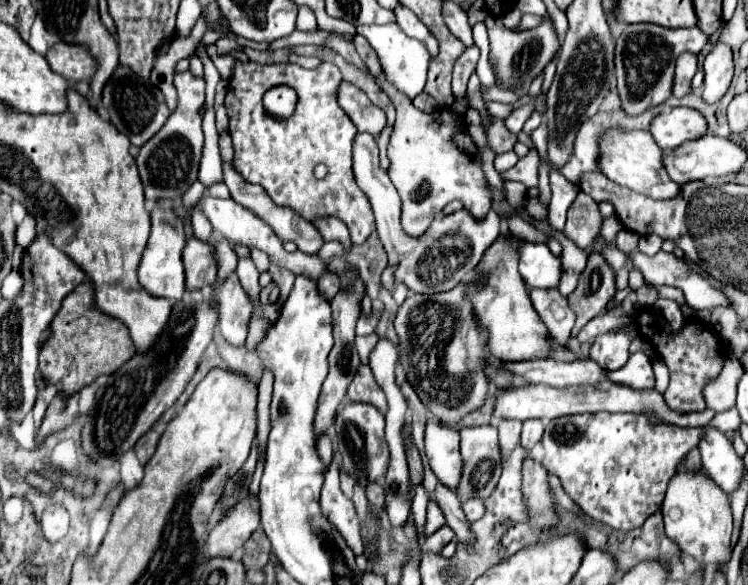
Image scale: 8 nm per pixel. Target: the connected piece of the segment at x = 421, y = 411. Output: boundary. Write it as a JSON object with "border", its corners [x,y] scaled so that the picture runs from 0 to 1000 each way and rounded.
{"border":[[[531,619],[531,626],[528,626],[528,643],[531,643],[531,660],[536,663],[536,670],[539,670],[541,684],[544,684],[544,694],[547,694],[555,762],[557,762],[557,769],[563,769],[563,766],[566,766],[566,732],[568,732],[568,721],[571,721],[576,711],[574,711],[571,697],[566,694],[566,687],[555,677],[552,660],[544,653],[544,643],[541,643],[541,636],[539,636],[536,619]]]}

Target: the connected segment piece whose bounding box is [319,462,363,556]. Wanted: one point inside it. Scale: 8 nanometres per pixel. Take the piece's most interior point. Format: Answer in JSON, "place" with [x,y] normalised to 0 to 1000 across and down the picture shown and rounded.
{"place":[453,872]}

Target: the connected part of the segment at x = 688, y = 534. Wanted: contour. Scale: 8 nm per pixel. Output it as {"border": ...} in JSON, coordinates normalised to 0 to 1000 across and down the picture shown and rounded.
{"border":[[[913,803],[894,821],[894,834],[889,855],[884,862],[884,879],[889,889],[889,909],[897,923],[908,930],[908,937],[943,964],[969,968],[977,954],[977,855],[943,807]]]}

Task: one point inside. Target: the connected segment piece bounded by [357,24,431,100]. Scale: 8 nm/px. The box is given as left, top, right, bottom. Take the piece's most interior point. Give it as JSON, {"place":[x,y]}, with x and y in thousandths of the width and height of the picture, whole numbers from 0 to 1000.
{"place":[540,103]}

